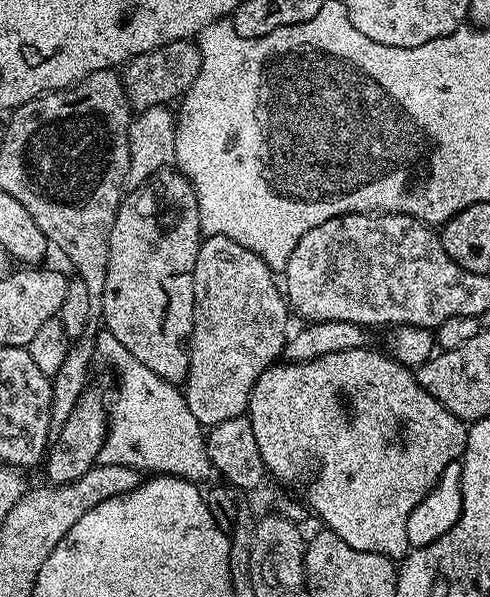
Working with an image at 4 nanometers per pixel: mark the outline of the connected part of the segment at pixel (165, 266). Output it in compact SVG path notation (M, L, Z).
M161 170L146 184L133 188L120 201L114 226L108 239L108 269L102 303L103 327L143 366L148 366L160 379L180 386L188 378L188 348L192 323L196 317L194 266L200 253L202 233L198 202L192 182L179 171Z

